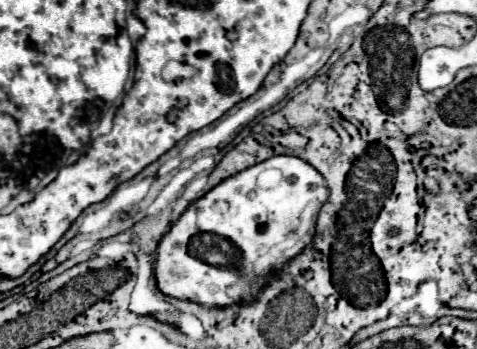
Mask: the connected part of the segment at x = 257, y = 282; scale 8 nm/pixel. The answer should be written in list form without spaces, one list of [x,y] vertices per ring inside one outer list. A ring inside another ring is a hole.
[[[278,154],[248,170],[224,178],[196,202],[192,202],[170,230],[158,242],[156,254],[156,286],[164,296],[190,300],[210,308],[228,308],[232,304],[254,304],[258,294],[274,276],[274,270],[284,270],[288,260],[296,258],[310,246],[316,234],[316,218],[322,204],[328,200],[328,186],[322,174],[298,156]]]

